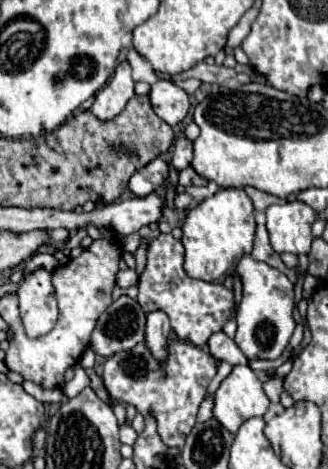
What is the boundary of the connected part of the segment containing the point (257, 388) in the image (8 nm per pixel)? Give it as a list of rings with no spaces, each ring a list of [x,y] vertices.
[[[235,365],[215,391],[213,417],[231,433],[237,433],[243,421],[265,415],[269,399],[263,383],[249,365]]]

